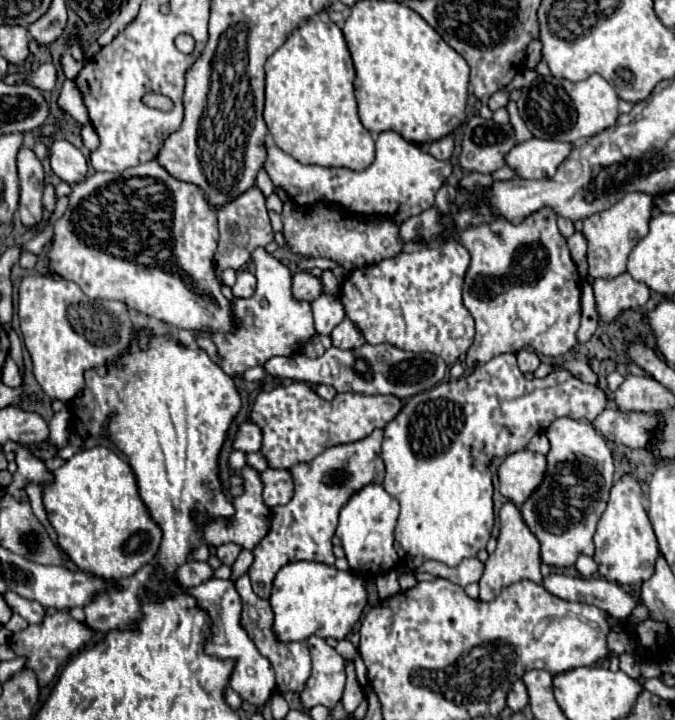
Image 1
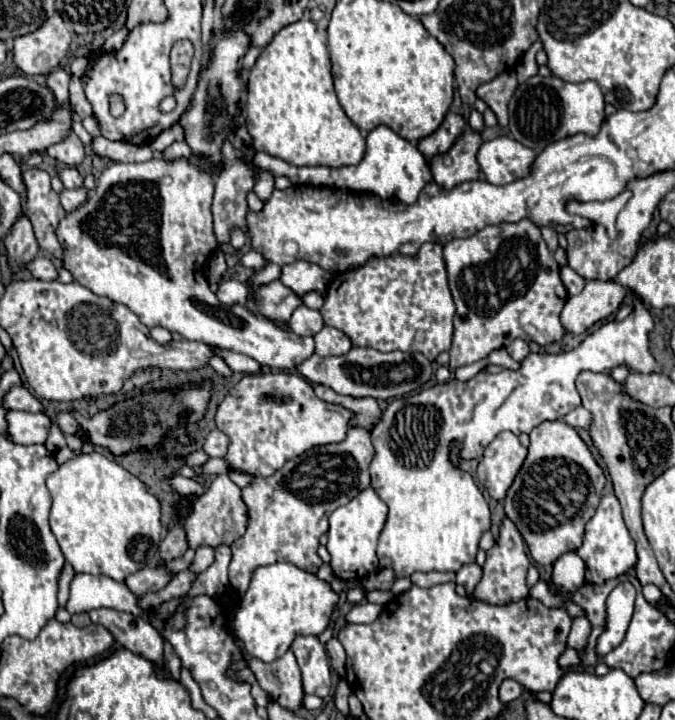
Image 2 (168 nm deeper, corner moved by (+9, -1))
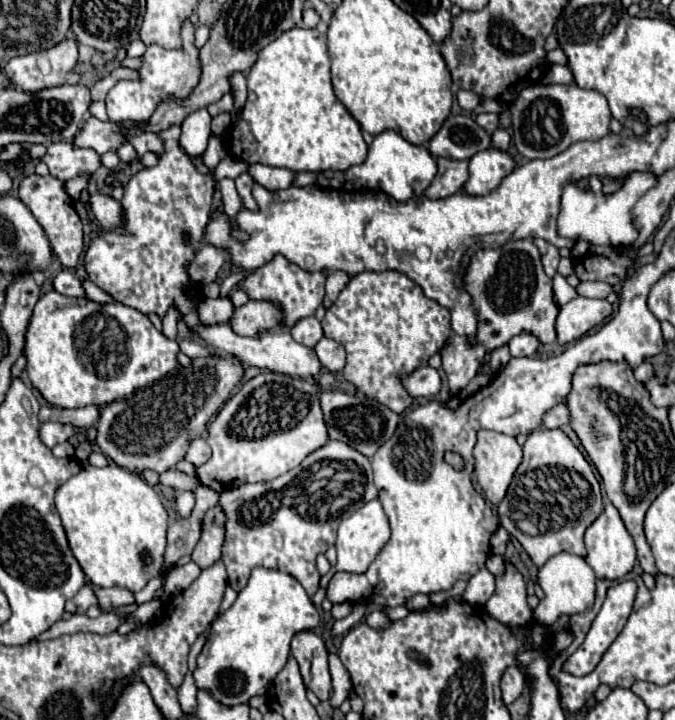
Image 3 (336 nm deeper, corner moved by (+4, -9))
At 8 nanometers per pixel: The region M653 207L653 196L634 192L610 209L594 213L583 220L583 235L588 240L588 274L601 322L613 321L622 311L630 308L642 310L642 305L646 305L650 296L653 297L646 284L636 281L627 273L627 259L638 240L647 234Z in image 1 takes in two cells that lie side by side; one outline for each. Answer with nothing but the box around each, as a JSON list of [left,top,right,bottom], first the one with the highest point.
[[583,192,653,280],[590,272,653,322]]

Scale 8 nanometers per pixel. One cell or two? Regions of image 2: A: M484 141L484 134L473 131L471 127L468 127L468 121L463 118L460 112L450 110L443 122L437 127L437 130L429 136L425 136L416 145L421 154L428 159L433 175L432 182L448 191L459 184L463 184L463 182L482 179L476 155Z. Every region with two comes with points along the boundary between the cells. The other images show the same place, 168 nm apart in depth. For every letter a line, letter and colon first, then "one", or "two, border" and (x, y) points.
A: two, border (467, 126), (449, 149), (442, 153), (436, 153), (428, 159)

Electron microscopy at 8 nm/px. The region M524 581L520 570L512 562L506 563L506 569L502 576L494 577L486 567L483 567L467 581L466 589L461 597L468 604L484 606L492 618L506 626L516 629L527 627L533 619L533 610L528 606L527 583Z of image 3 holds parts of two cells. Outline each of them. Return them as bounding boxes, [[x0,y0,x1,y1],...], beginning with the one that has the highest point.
[[485,562,533,627],[462,567,495,606]]

